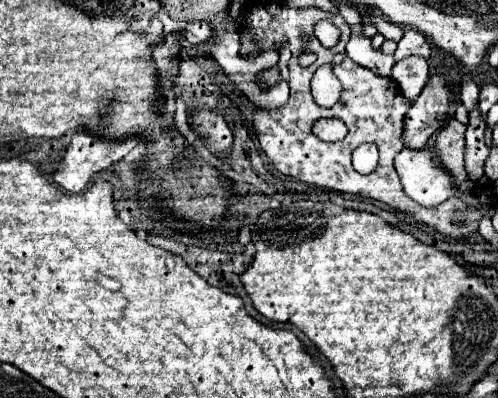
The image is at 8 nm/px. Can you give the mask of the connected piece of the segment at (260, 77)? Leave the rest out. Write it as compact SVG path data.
M278 66L266 68L266 70L262 70L262 72L256 74L256 82L264 82L266 88L274 86L278 80L280 80L280 70L278 70Z

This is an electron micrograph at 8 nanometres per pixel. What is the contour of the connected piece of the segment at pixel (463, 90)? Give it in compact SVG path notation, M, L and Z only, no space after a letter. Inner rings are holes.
M462 72L462 86L460 86L460 100L464 102L464 106L466 108L474 108L474 104L478 102L478 92L480 92L480 88L478 88L478 84L466 74L466 72Z

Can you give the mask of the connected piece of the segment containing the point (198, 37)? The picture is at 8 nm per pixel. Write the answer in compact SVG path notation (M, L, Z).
M188 22L184 26L186 30L186 40L192 42L192 44L198 44L198 42L206 42L210 36L212 36L212 28L210 28L210 22Z

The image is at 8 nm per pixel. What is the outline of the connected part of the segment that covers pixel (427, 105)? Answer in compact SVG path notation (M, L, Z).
M434 74L404 116L404 146L410 150L422 150L428 138L446 122L450 114L452 92L448 80L442 74Z

